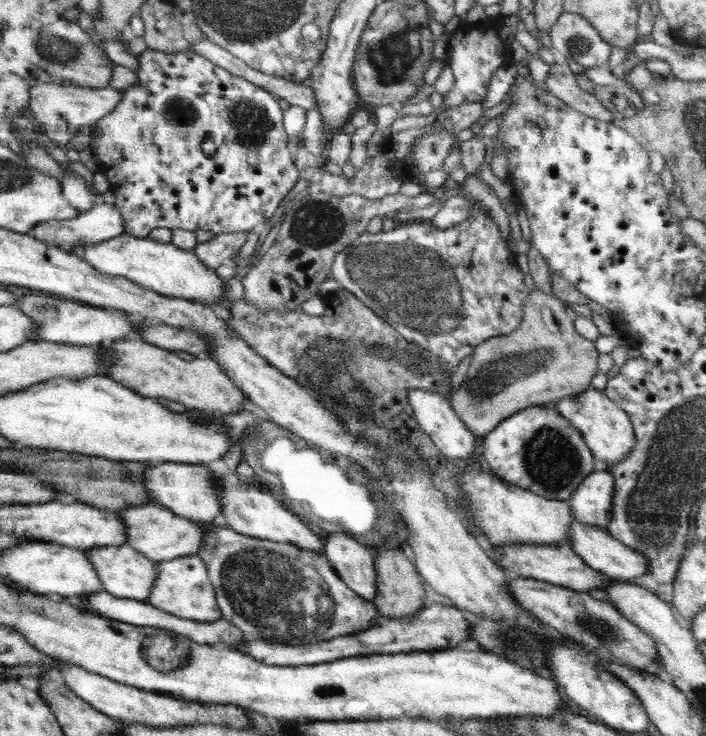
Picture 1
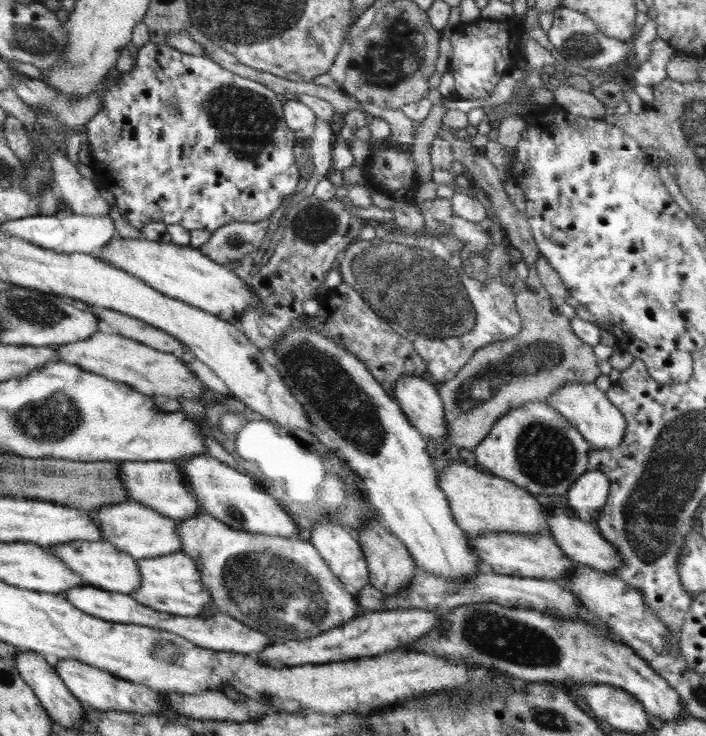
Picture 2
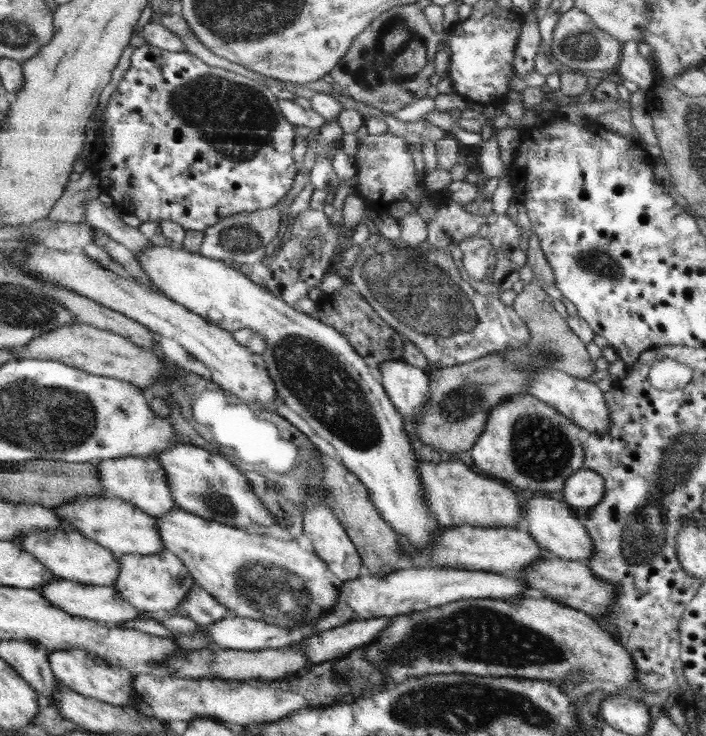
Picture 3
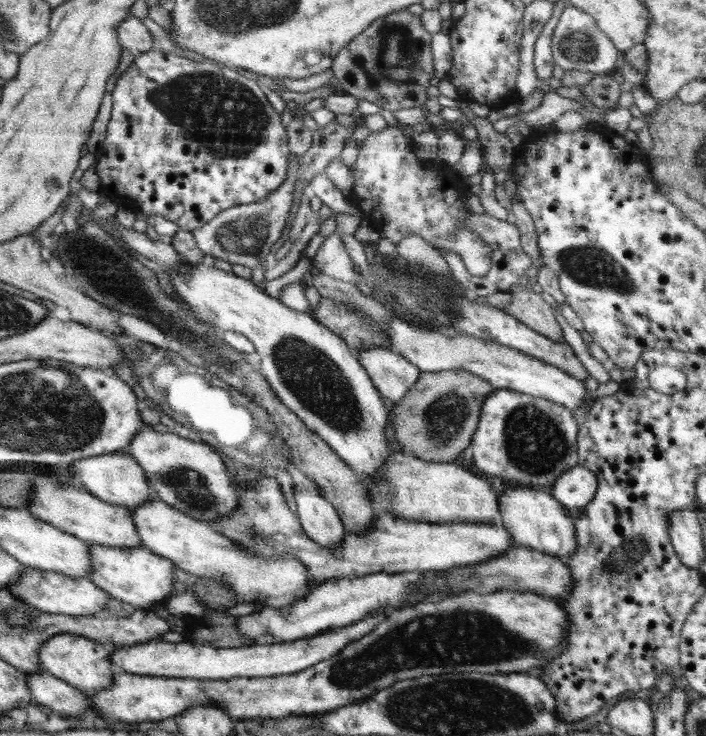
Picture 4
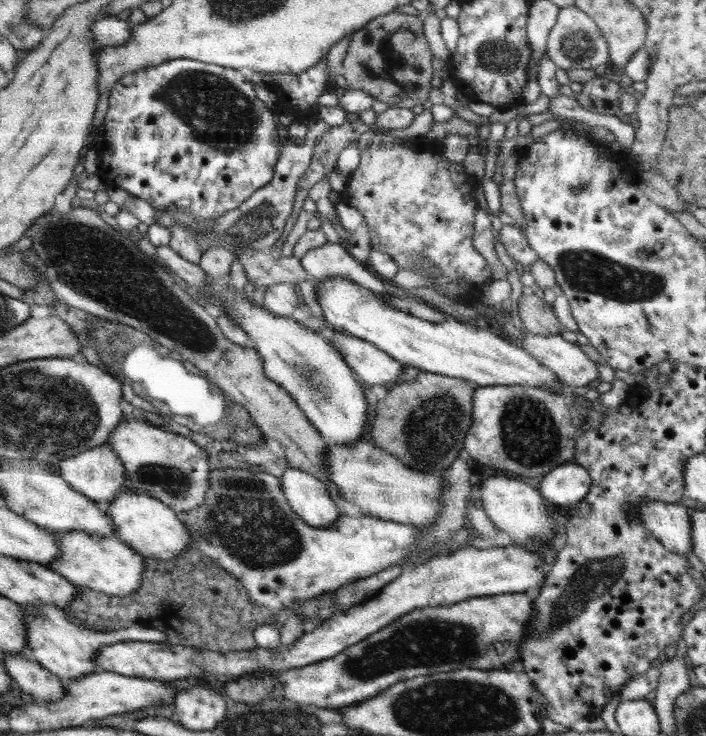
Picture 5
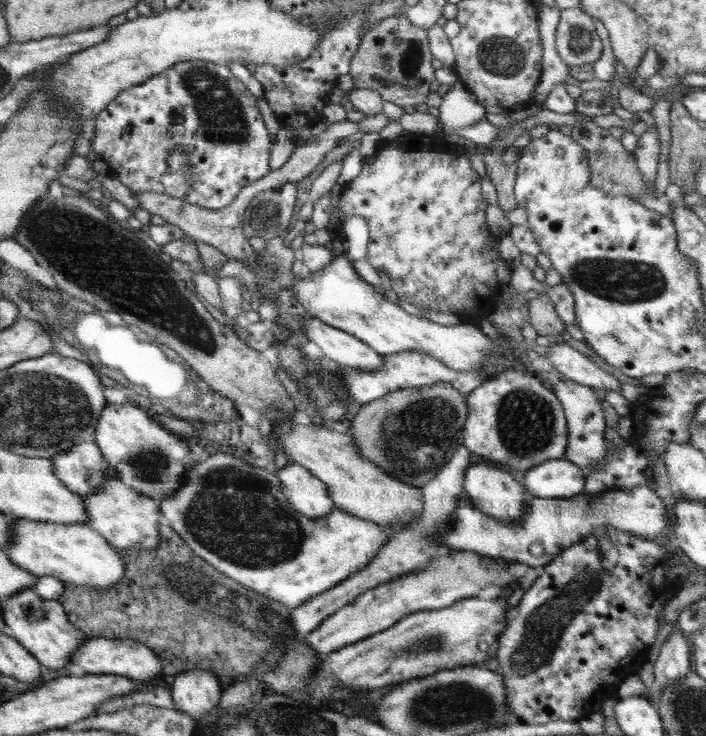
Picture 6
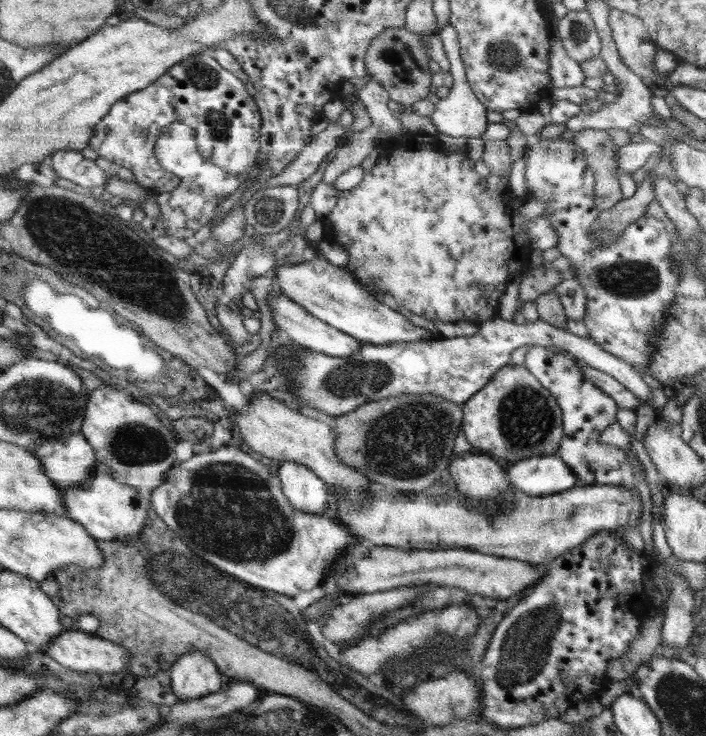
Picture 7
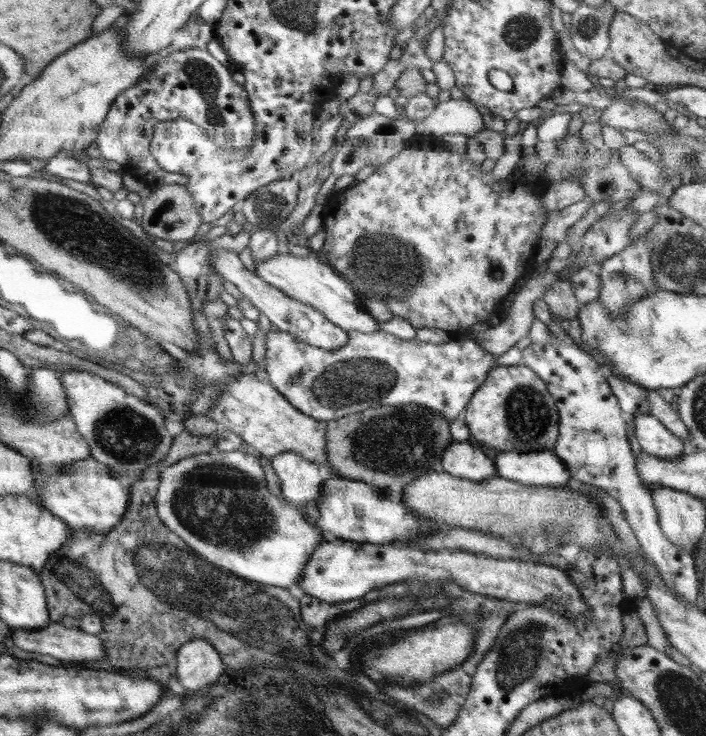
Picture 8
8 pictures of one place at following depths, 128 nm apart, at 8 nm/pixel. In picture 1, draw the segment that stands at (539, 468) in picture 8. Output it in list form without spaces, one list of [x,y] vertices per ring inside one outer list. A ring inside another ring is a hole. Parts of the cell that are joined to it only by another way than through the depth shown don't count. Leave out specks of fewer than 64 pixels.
[[[592,471],[574,490],[568,502],[575,521],[605,527],[612,520],[615,482],[607,471]]]

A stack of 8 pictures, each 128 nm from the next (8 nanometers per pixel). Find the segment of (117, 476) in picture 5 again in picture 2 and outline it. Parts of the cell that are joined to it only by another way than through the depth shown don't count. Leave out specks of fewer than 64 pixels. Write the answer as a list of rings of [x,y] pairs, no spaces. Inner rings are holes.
[[[174,460],[121,461],[118,463],[119,479],[127,490],[128,500],[144,504],[174,520],[186,520],[202,514],[196,497],[185,483],[183,468],[175,464]]]

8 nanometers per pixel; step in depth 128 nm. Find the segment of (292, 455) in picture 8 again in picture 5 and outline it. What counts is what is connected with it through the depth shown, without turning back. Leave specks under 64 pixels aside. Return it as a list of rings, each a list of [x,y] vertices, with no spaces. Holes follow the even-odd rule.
[[[286,468],[281,487],[291,510],[314,528],[330,528],[340,518],[339,508],[327,491],[327,486],[309,472]]]

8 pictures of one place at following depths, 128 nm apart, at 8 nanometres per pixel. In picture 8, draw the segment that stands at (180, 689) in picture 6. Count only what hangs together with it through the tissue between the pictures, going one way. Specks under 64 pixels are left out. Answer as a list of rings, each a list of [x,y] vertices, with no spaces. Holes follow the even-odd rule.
[[[192,639],[177,653],[176,676],[187,690],[195,692],[217,682],[226,668],[214,646],[206,639]]]

